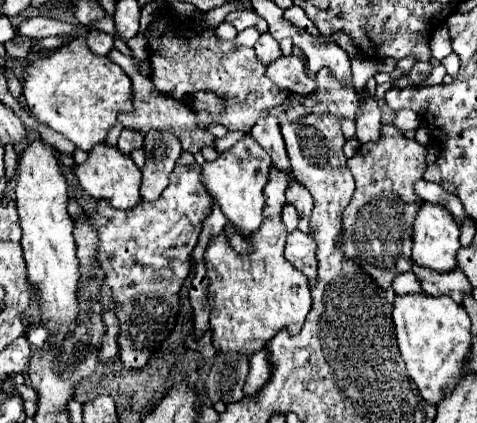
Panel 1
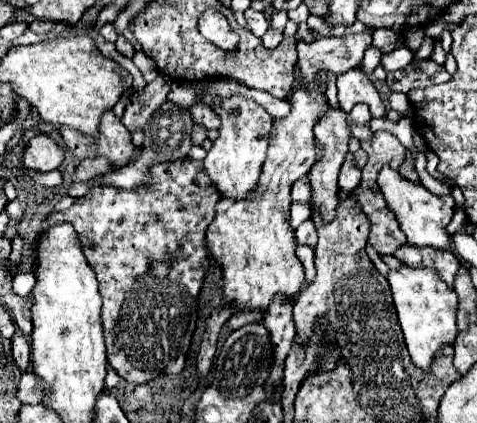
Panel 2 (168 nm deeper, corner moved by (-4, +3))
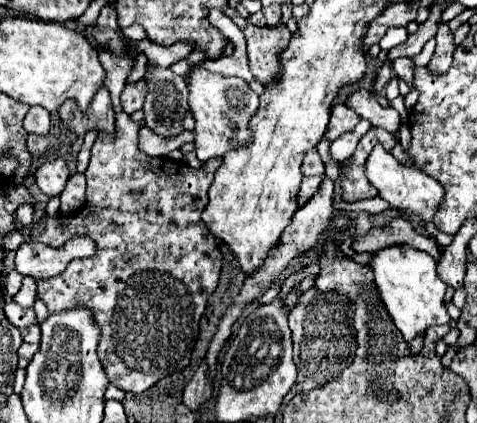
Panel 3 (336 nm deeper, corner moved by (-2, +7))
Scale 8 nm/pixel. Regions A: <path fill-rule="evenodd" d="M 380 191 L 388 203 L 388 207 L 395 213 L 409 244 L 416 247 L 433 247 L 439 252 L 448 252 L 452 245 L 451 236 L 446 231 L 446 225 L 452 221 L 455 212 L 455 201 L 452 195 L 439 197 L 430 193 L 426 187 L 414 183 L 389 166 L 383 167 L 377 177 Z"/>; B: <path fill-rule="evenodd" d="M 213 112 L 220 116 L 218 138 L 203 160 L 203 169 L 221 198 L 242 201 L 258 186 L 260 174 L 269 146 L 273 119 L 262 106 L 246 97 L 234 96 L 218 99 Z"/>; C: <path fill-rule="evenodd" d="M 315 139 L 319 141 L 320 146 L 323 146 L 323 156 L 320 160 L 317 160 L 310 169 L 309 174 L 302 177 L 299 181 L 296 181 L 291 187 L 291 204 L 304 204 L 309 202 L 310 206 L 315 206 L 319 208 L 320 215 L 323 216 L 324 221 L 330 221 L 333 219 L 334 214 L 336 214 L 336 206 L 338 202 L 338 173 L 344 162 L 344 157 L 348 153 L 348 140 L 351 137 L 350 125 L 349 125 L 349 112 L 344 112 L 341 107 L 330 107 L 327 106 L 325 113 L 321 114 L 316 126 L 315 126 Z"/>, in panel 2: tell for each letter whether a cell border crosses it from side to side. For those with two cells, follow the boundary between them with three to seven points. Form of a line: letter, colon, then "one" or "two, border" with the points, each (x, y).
A: one
B: one
C: two, border (309, 174), (311, 187), (310, 202)

